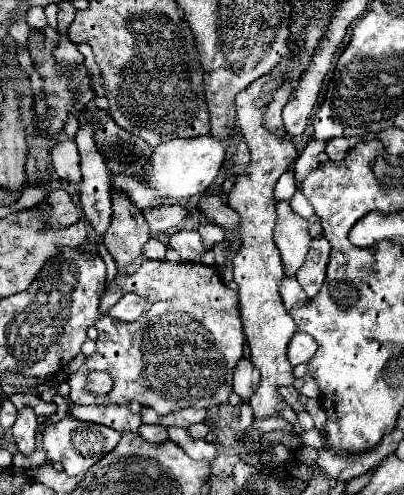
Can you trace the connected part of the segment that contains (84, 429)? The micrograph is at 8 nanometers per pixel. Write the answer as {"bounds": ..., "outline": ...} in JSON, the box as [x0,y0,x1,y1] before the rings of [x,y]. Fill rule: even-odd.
{"bounds":[42,418,120,476],"outline":[[[62,418],[56,424],[50,424],[44,428],[44,438],[42,438],[42,448],[46,452],[46,458],[50,462],[58,462],[62,464],[64,472],[68,476],[76,476],[84,470],[88,470],[92,464],[96,464],[100,458],[104,458],[114,446],[116,442],[120,442],[120,432],[102,426],[102,424],[92,424],[92,422],[82,422],[76,418]]]}

